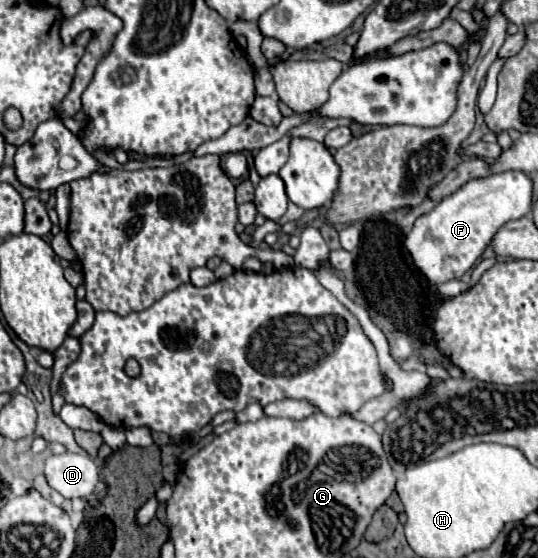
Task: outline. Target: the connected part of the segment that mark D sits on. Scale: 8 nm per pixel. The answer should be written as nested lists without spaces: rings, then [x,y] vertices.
[[[83,454],[51,456],[43,472],[51,488],[65,498],[85,498],[99,484],[99,466]]]

